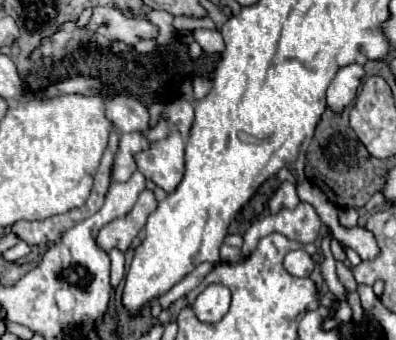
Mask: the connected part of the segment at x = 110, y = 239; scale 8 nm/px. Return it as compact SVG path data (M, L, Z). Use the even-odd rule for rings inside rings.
M144 190L140 194L138 202L134 204L134 208L124 218L112 220L110 224L106 224L98 232L96 244L104 252L110 252L114 248L118 248L120 252L126 252L126 248L132 244L132 240L144 228L144 222L148 220L148 216L152 214L152 210L156 210L156 198L154 198L152 190Z

